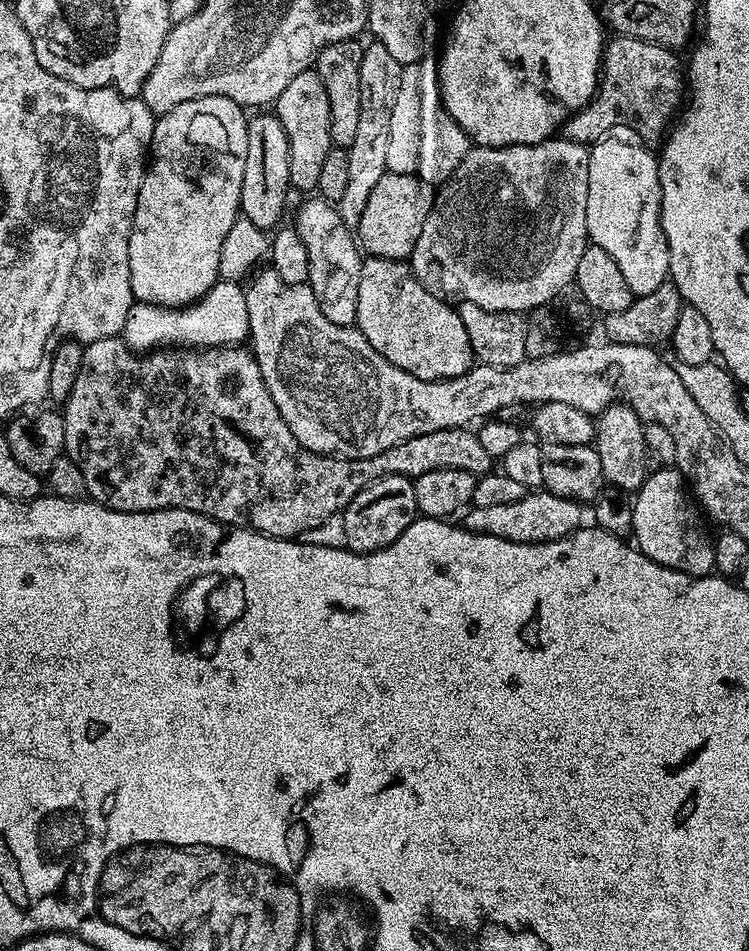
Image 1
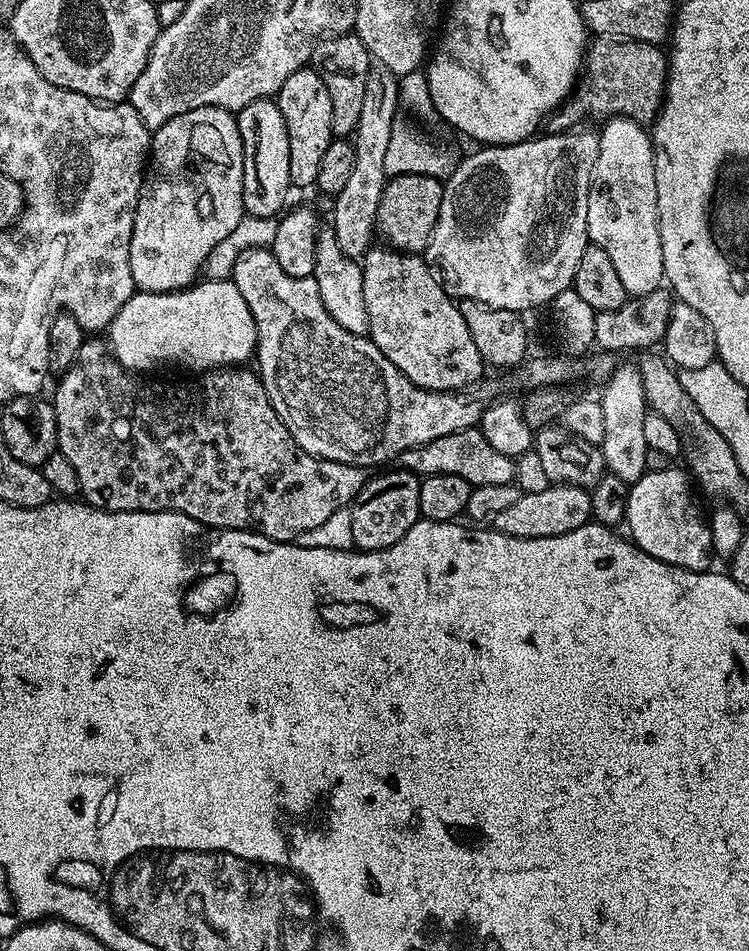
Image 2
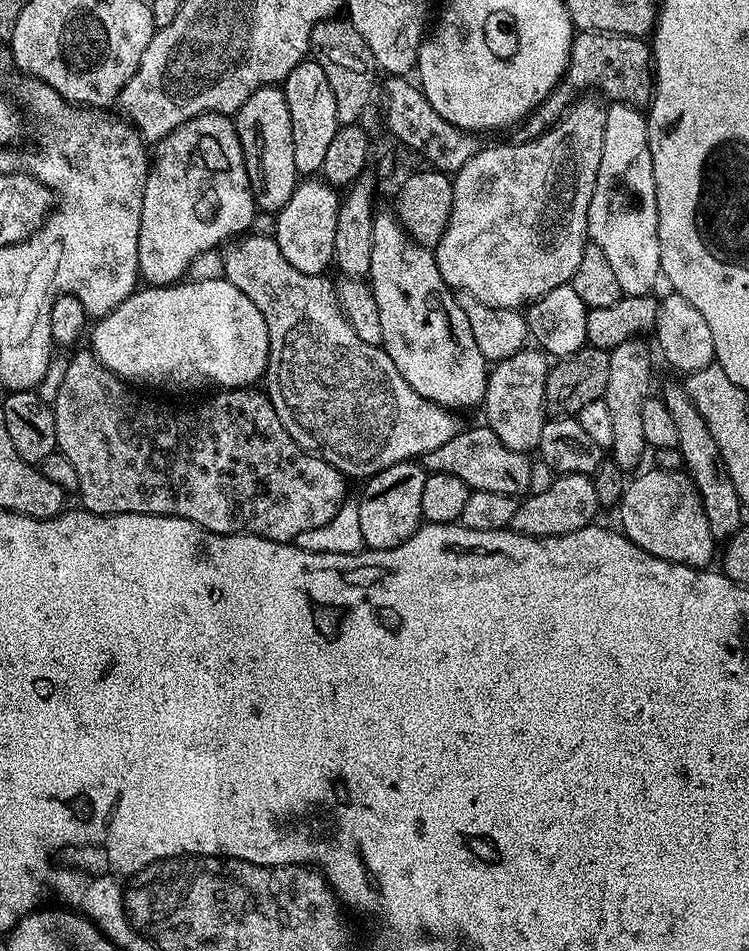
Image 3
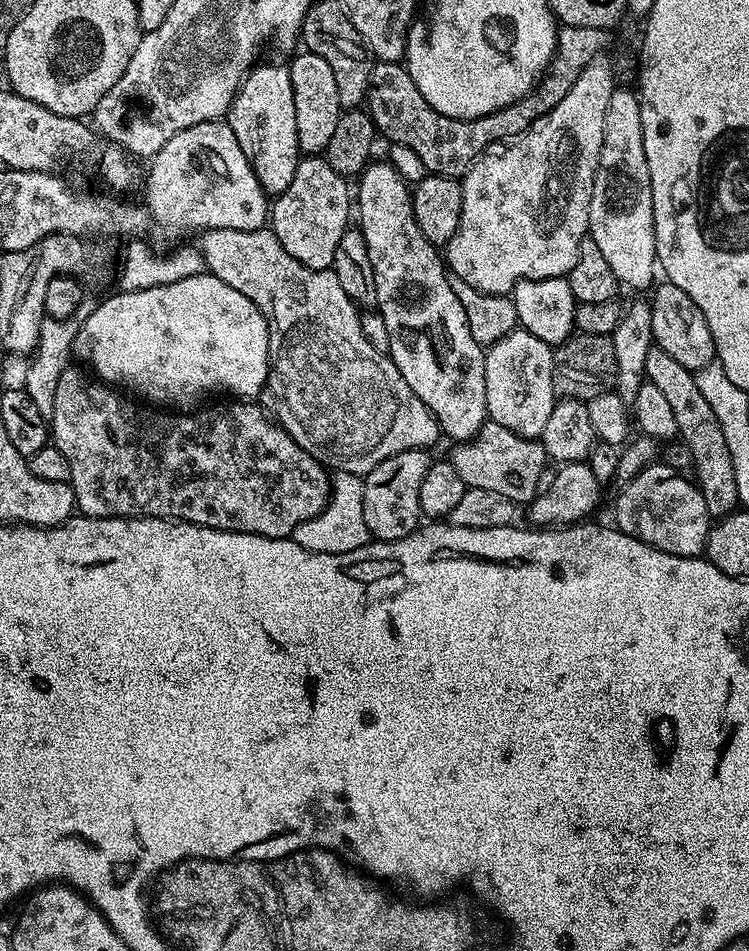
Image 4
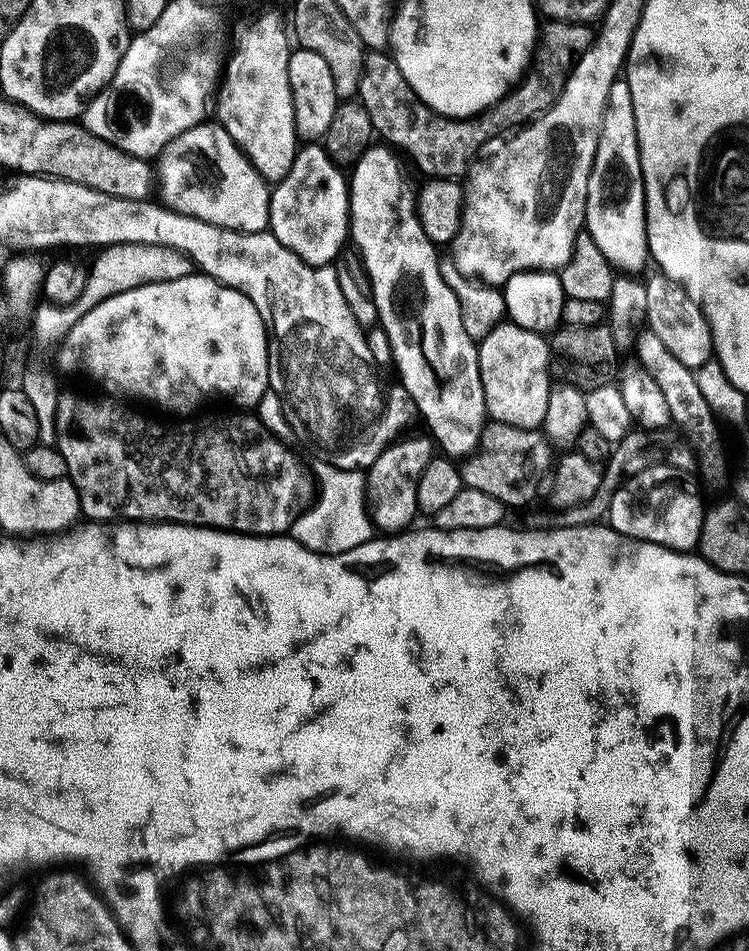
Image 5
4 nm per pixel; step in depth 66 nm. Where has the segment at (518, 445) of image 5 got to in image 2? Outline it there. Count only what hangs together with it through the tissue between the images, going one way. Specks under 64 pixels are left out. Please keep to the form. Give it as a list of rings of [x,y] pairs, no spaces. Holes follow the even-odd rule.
[[[479,427],[458,430],[454,434],[445,434],[442,438],[434,438],[434,442],[426,442],[422,446],[414,446],[398,457],[401,469],[410,471],[418,477],[434,474],[454,474],[471,484],[478,486],[502,486],[513,483],[516,479],[516,461],[511,456],[494,450],[490,442],[480,432]]]

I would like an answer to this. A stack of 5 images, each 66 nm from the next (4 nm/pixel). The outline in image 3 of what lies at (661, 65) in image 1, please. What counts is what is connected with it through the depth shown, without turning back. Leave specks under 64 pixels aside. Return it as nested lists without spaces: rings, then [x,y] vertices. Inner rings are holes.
[[[576,32],[568,69],[550,94],[538,107],[529,112],[515,129],[517,141],[533,140],[552,129],[568,109],[585,95],[587,88],[597,88],[605,101],[644,106],[651,101],[654,68],[648,65],[648,48],[638,36],[615,36],[609,32]]]

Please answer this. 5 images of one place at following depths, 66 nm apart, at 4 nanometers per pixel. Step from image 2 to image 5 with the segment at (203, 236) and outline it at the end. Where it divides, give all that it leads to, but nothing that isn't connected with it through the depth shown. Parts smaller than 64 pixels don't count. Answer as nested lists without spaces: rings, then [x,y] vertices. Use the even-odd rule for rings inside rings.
[[[201,122],[178,134],[174,142],[170,142],[158,157],[158,190],[164,194],[163,203],[175,212],[198,218],[202,222],[210,222],[214,226],[229,228],[235,232],[262,232],[268,228],[270,214],[269,181],[263,180],[258,170],[245,156],[244,152],[226,134],[219,122]]]

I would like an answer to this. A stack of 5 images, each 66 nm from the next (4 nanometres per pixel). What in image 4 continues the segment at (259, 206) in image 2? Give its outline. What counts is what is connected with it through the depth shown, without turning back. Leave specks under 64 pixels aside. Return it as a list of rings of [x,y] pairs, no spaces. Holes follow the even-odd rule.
[[[283,63],[262,64],[253,67],[240,83],[236,97],[228,107],[226,122],[234,130],[234,138],[238,138],[238,146],[242,146],[246,158],[252,163],[265,193],[279,194],[290,186],[294,170],[302,159],[298,126],[294,126],[294,90]]]

